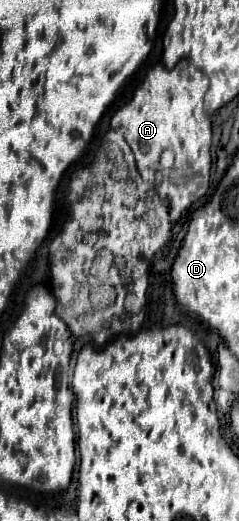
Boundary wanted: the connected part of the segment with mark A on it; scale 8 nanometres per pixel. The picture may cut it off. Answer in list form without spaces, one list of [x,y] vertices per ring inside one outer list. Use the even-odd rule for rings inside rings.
[[[185,59],[171,71],[157,65],[147,73],[131,103],[117,109],[111,117],[111,129],[125,129],[127,133],[127,143],[133,149],[141,177],[155,189],[159,199],[169,203],[171,221],[177,221],[181,213],[209,189],[211,119],[203,109],[207,89],[207,75]],[[167,151],[173,151],[169,163],[163,161]]]

